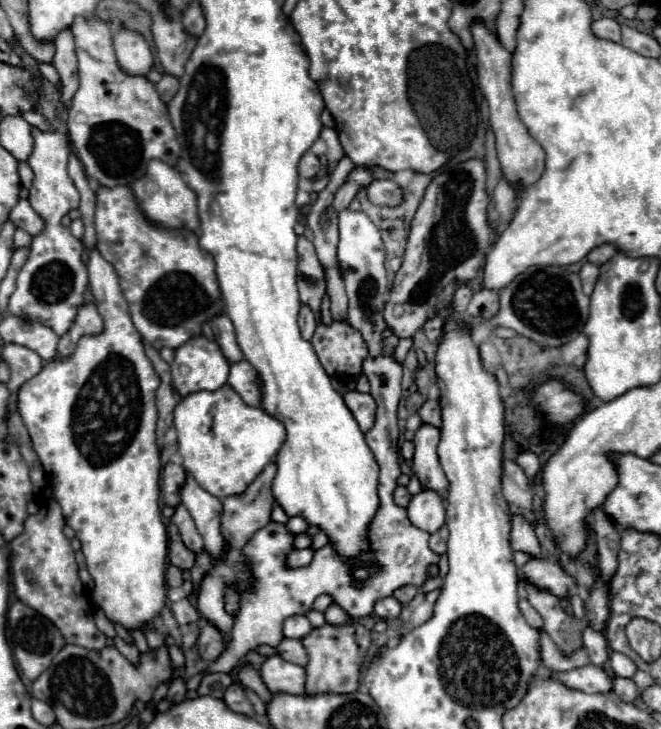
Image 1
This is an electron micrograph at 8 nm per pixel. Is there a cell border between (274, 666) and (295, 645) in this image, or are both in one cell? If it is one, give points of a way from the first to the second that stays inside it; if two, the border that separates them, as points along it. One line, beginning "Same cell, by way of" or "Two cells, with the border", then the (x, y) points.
Two cells, with the border (276, 654), (279, 654), (285, 661), (290, 661), (291, 663), (295, 663), (295, 665), (300, 665), (301, 667), (305, 668)

